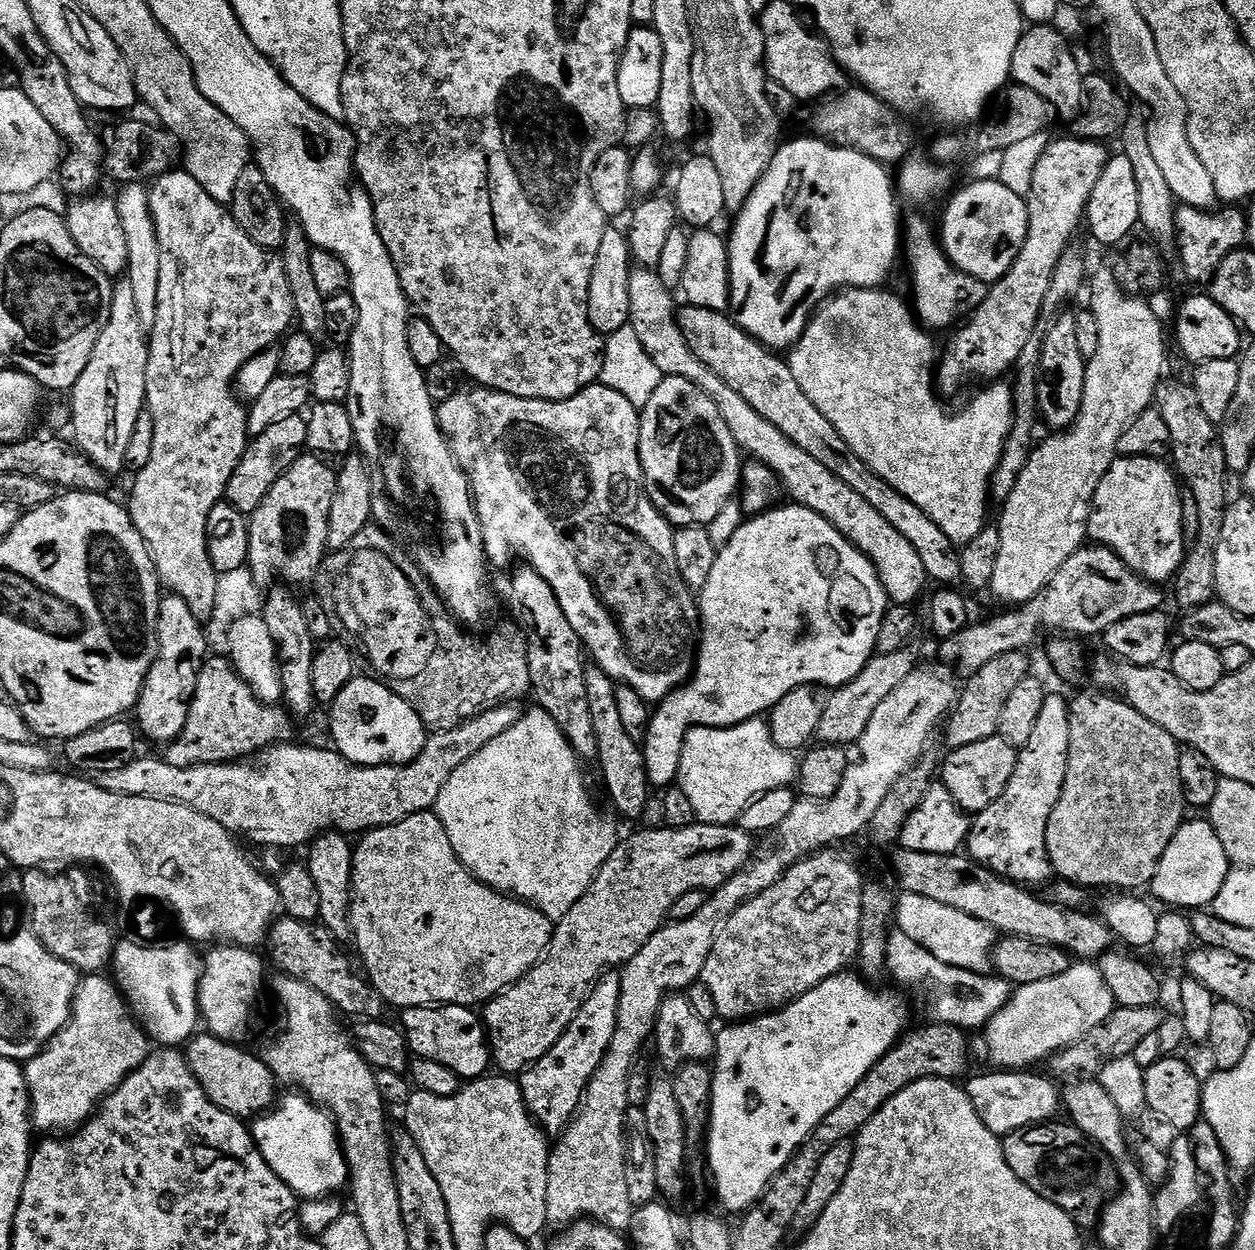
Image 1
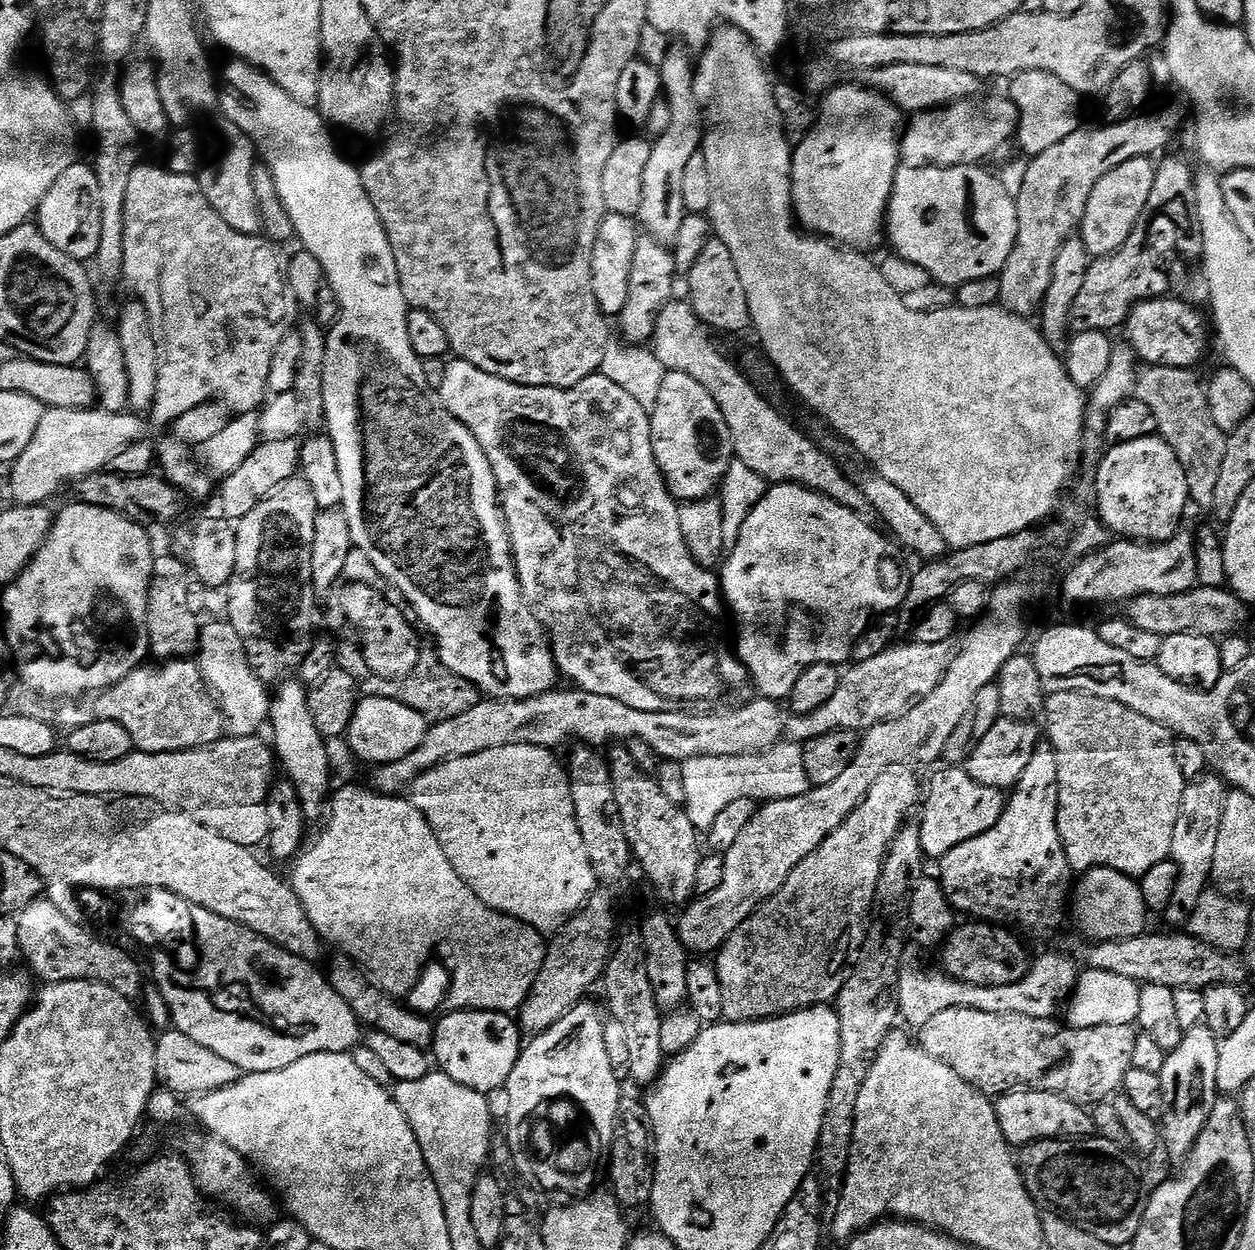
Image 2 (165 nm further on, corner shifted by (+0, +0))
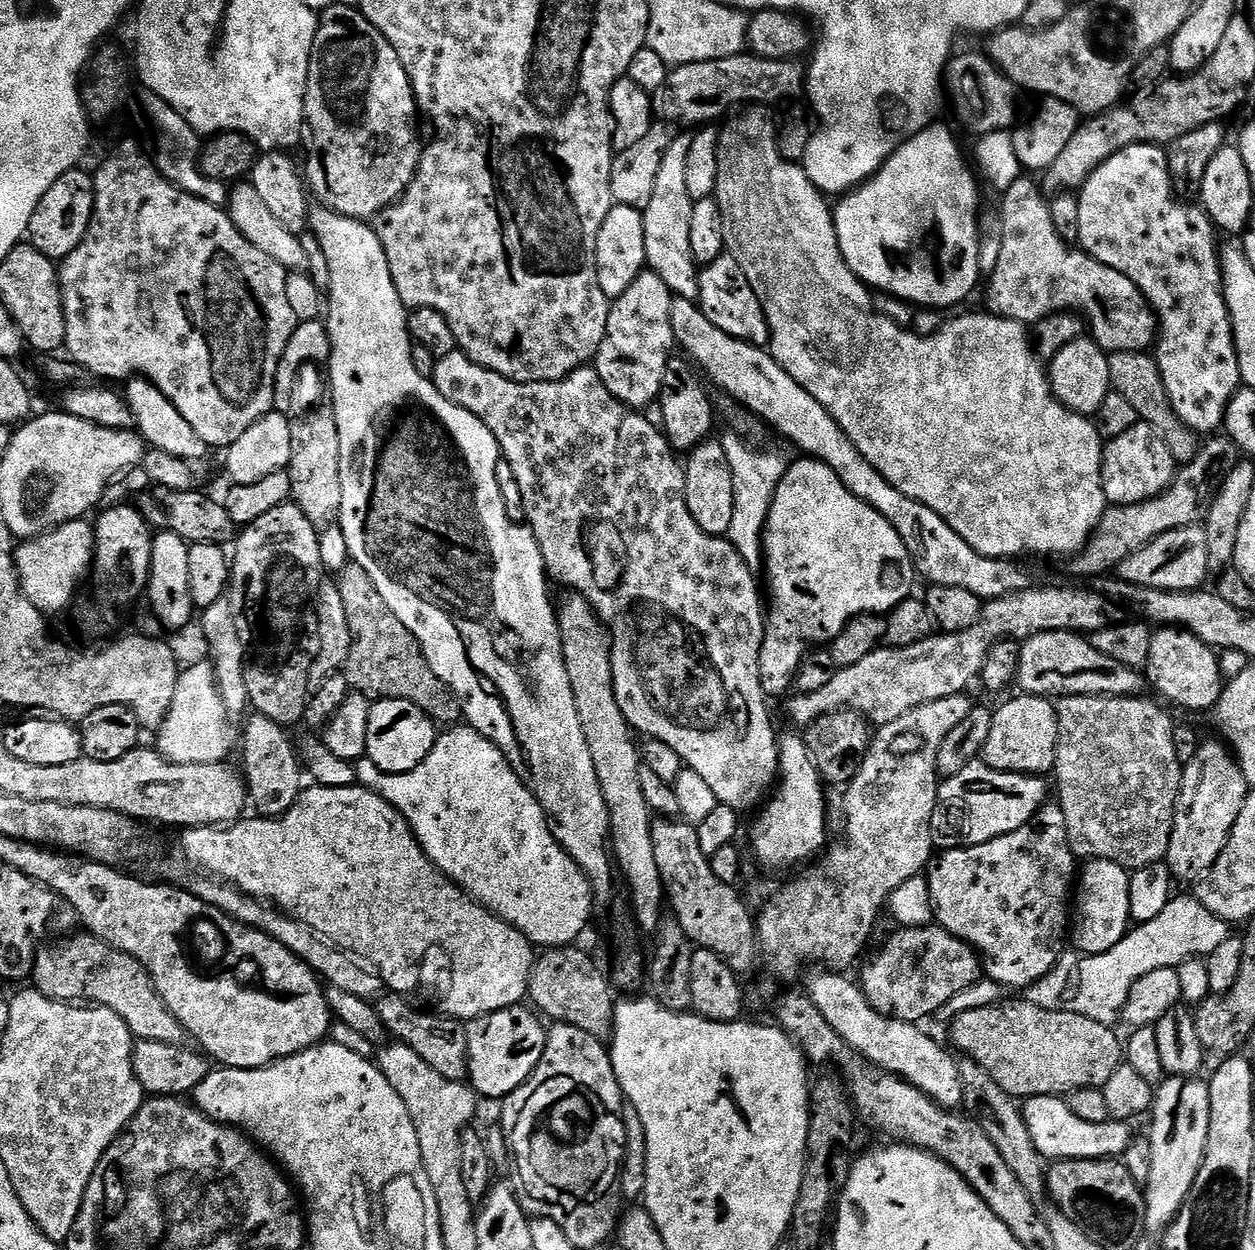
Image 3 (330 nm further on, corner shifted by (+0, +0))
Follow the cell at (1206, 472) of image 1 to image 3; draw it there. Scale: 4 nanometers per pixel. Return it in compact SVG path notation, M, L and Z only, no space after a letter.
M1114 352L1109 355L1108 361L1113 389L1118 394L1122 394L1122 398L1127 398L1134 406L1134 410L1138 410L1141 421L1151 426L1162 438L1162 442L1166 442L1177 465L1188 464L1193 460L1200 449L1201 437L1191 432L1180 421L1178 414L1174 414L1164 379L1155 359L1143 352Z

